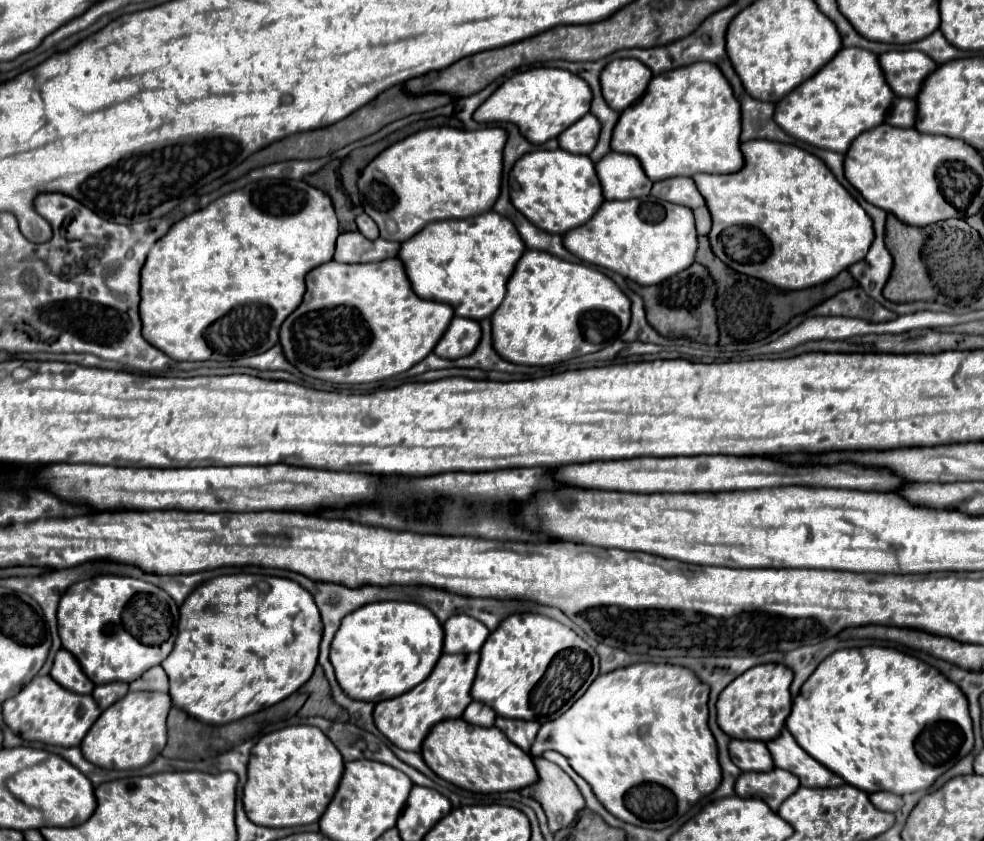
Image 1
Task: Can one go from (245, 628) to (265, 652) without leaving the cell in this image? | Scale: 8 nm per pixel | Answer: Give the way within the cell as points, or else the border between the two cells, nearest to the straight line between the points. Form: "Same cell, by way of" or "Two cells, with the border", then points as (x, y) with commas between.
Same cell, by way of (252, 636), (258, 647)

